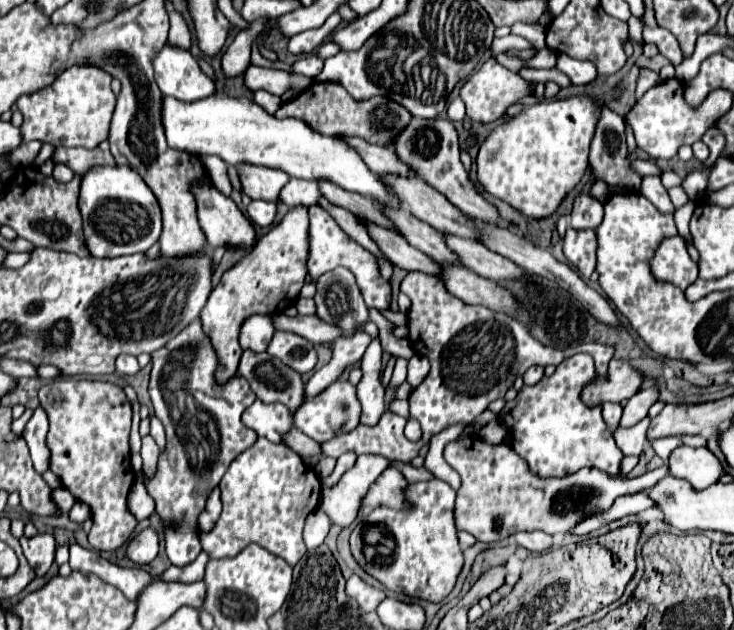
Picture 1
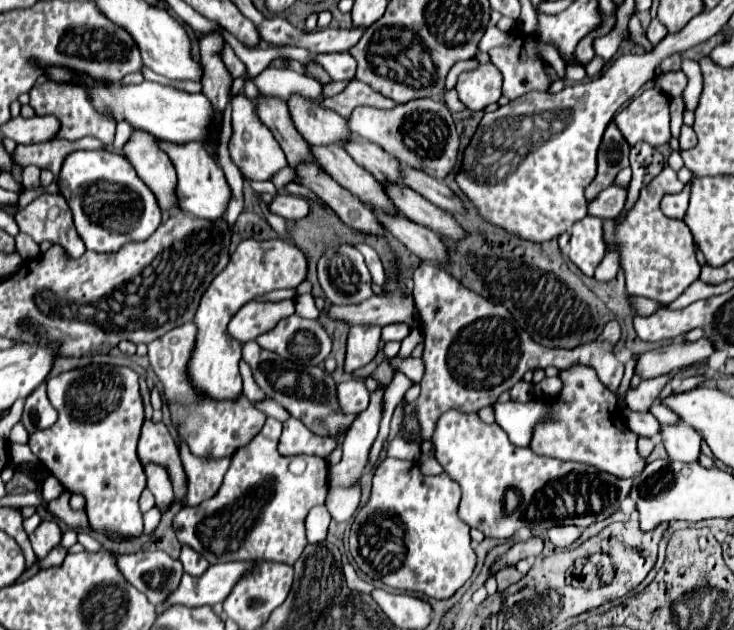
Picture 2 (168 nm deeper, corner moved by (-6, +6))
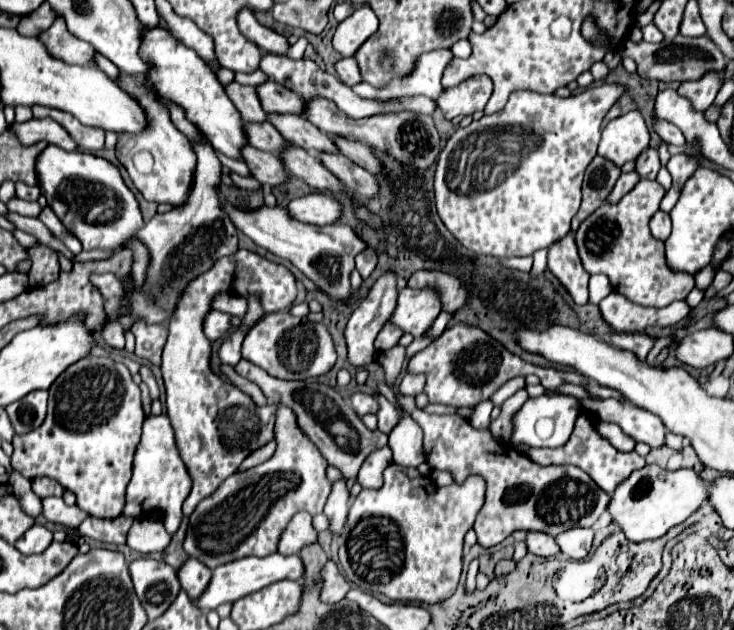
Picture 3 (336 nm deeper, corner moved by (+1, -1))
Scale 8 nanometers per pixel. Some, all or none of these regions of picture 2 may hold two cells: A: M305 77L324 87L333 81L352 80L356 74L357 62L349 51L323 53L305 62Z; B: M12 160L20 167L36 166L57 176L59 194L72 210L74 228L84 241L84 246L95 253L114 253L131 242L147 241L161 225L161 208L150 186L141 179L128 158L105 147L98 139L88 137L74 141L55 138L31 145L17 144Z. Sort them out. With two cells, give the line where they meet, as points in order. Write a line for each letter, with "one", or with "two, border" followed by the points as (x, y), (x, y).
A: two, border (314, 57), (314, 60), (332, 81)
B: two, border (106, 147), (72, 150), (63, 159), (57, 175)

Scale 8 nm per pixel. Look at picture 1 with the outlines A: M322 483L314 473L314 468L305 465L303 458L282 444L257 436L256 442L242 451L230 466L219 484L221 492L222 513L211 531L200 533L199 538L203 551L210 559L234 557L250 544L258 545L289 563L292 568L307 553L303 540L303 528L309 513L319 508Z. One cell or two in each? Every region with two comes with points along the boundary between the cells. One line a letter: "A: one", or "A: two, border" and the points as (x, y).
A: one

